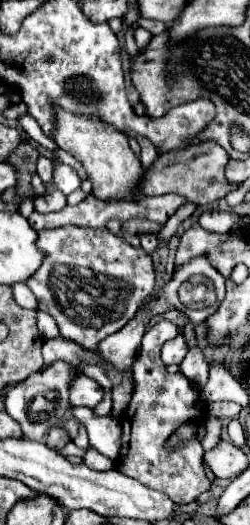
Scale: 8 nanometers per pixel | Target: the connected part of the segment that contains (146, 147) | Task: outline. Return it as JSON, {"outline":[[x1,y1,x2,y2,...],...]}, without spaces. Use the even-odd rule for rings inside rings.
{"outline":[[126,132,128,136,134,136,140,144,142,144,142,152,140,152,140,160,142,160,142,164,144,164,144,168,148,168,148,166,152,166,154,164,154,160,158,158,158,150,156,150,156,146,152,146,152,142,150,140,146,140,146,138,142,138,142,136,136,136,134,132]]}

